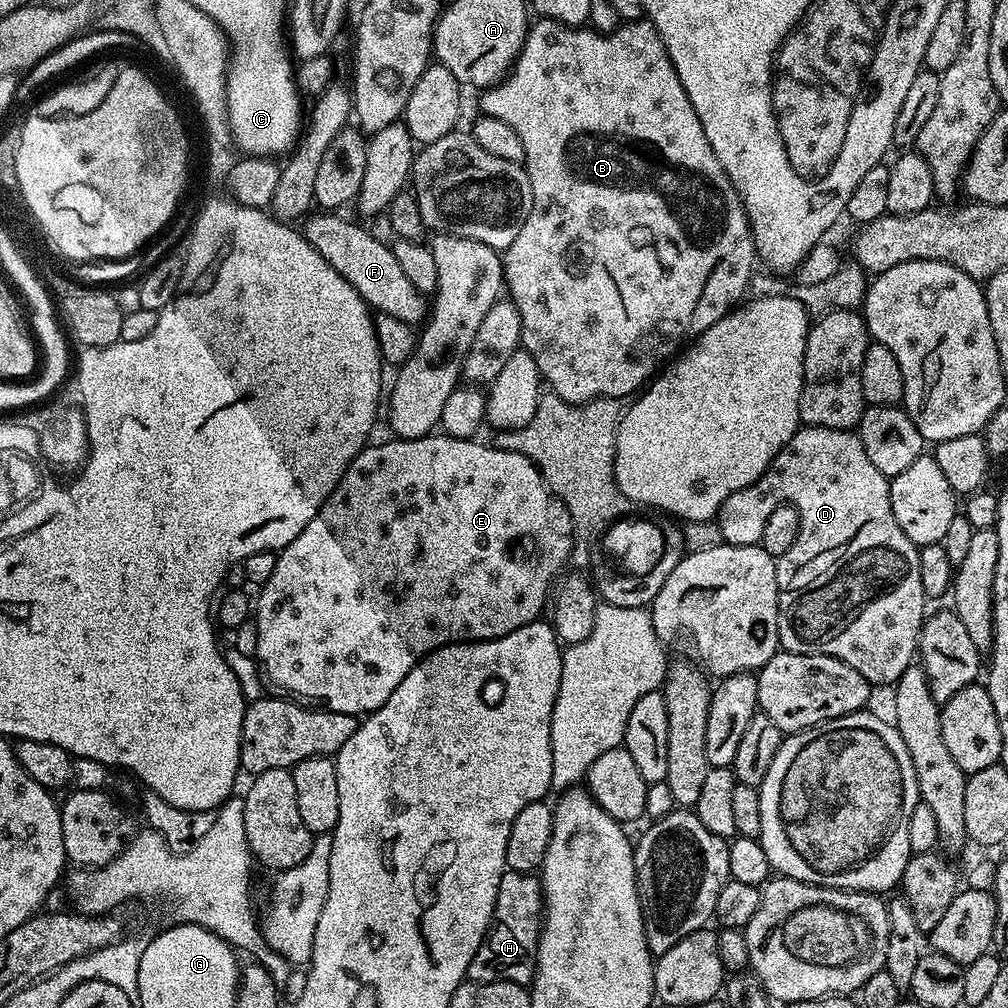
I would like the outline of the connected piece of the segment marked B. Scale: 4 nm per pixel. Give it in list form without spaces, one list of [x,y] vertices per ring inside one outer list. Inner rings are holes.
[[[647,18],[621,23],[609,33],[597,32],[588,26],[572,28],[557,20],[537,19],[529,27],[512,71],[499,84],[481,91],[479,96],[479,111],[483,115],[502,118],[502,122],[522,138],[523,167],[530,178],[530,214],[526,222],[522,222],[518,238],[507,241],[505,248],[508,249],[502,252],[504,283],[520,315],[523,351],[534,358],[543,383],[567,404],[588,404],[601,396],[625,398],[639,393],[665,361],[675,357],[685,345],[741,303],[740,295],[747,290],[748,279],[752,276],[752,263],[758,260],[744,203],[726,170],[722,170],[722,162],[718,162],[718,154],[714,154],[706,130],[702,130],[702,122],[678,78],[678,70],[674,70],[674,62],[670,62],[670,54],[658,30]]]

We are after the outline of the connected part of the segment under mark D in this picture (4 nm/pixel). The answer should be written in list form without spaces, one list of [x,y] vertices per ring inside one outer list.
[[[801,427],[792,436],[787,448],[784,448],[772,459],[771,464],[755,482],[730,494],[726,502],[722,502],[720,511],[715,517],[714,523],[722,530],[722,538],[725,544],[759,544],[762,538],[762,526],[766,526],[766,518],[770,518],[771,512],[779,504],[792,504],[800,515],[800,529],[798,538],[794,538],[794,546],[786,550],[776,561],[776,573],[778,574],[778,590],[780,591],[780,601],[778,602],[778,634],[780,635],[780,648],[786,652],[794,654],[806,654],[807,656],[833,656],[835,660],[846,662],[862,678],[866,678],[869,685],[888,684],[895,685],[896,679],[909,666],[914,663],[914,657],[918,652],[920,643],[920,627],[926,619],[924,604],[926,597],[922,590],[922,578],[918,574],[918,545],[910,542],[906,534],[902,534],[902,526],[898,526],[898,518],[894,518],[894,510],[890,506],[890,490],[888,485],[889,477],[883,476],[866,458],[866,450],[862,450],[862,442],[855,431],[843,428],[810,428]]]

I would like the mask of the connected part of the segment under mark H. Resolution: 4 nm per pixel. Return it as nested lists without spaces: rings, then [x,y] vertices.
[[[506,870],[498,882],[498,898],[492,915],[492,925],[478,946],[478,954],[468,967],[468,980],[478,982],[514,982],[531,985],[536,973],[536,947],[544,918],[544,889],[539,875]]]

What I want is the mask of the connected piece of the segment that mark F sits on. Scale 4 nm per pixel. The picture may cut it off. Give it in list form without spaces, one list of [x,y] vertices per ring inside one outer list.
[[[320,210],[305,216],[302,231],[310,246],[314,246],[314,250],[318,250],[318,254],[322,254],[322,258],[326,258],[326,262],[330,262],[330,266],[334,266],[334,270],[338,270],[338,274],[342,274],[342,278],[346,278],[346,282],[358,290],[369,309],[381,316],[398,318],[413,326],[419,325],[426,316],[425,297],[416,289],[414,282],[402,274],[402,266],[398,266],[398,258],[394,258],[391,247],[378,242],[378,238],[374,238],[365,225],[363,228],[340,216],[343,215],[332,210]]]

